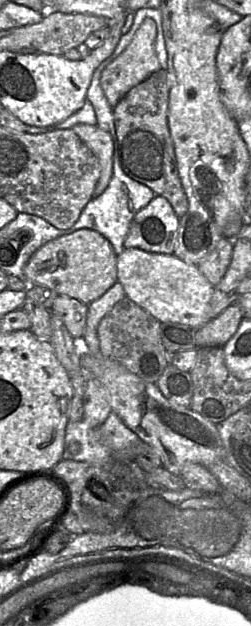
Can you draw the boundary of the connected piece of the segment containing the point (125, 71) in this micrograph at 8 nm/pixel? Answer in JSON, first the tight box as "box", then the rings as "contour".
{"box":[100,19,161,108],"contour":[[[146,19],[140,25],[126,49],[103,69],[100,79],[101,87],[113,108],[131,89],[161,68],[155,51],[156,38],[157,27],[155,21]]]}

